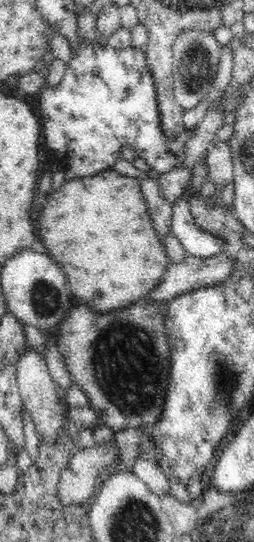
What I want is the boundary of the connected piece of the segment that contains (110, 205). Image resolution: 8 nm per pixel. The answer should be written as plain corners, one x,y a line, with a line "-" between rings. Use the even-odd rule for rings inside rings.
112,169
101,171
92,177
68,179
66,183
62,183
60,189
52,191
52,193
46,197
46,203
42,205
42,211
38,213
38,219
36,219
36,229
38,229
38,239
40,239
42,247
46,249
46,253
48,253
48,255
62,267
62,271
66,273
65,277
68,279
68,287
70,293
72,293
72,297
76,297
78,301
82,301
82,304
87,304
90,306
90,309
98,313
108,313
110,310
129,306
131,303
142,299
162,281
166,268
170,265
162,237
158,239
158,234
150,219
147,201
142,193
140,180
122,175

